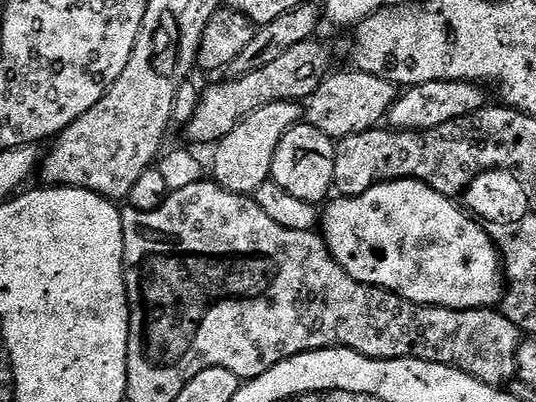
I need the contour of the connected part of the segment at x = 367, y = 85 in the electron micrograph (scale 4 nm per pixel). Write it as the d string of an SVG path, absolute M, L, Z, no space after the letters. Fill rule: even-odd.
M330 72L323 83L308 97L303 105L303 117L308 124L314 125L323 135L340 139L378 128L388 118L389 108L399 96L398 86L386 77L376 77L370 73Z

